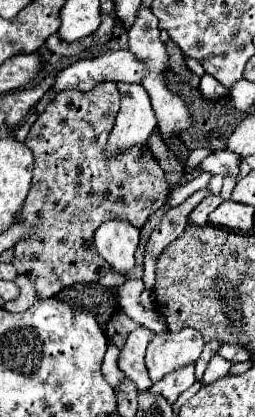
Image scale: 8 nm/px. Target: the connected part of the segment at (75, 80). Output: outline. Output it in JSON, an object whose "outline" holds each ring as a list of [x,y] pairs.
{"outline":[[[118,50],[108,52],[94,60],[78,60],[72,62],[68,68],[64,68],[54,86],[58,92],[66,88],[78,88],[78,90],[90,90],[98,82],[126,82],[126,84],[140,84],[144,76],[148,74],[148,64],[136,60],[130,50]]]}

